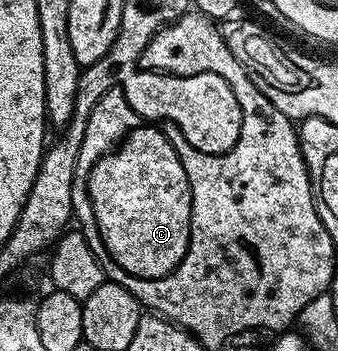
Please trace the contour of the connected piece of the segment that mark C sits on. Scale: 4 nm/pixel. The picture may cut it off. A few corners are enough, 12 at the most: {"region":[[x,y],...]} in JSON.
{"region":[[133,127],[88,172],[111,260],[172,273],[193,194],[161,127]]}

